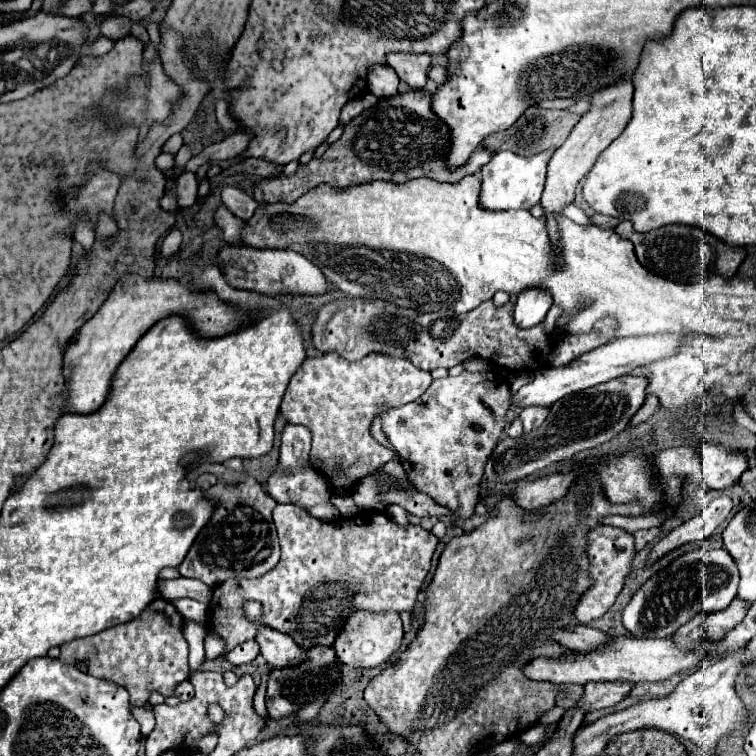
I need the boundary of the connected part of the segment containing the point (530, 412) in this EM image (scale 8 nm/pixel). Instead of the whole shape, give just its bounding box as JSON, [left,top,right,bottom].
[520,405,550,433]

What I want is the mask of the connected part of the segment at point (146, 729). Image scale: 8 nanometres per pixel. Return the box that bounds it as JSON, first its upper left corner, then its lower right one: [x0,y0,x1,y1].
[132,707,154,737]

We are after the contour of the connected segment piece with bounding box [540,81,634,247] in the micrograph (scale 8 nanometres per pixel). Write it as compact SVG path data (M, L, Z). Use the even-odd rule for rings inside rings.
M616 81L616 85L608 85L608 89L598 89L590 99L590 109L580 117L580 121L570 131L568 139L562 143L560 149L556 149L548 163L548 177L540 203L544 207L544 217L548 221L548 237L552 237L552 243L558 247L560 229L556 225L556 215L562 213L566 205L574 203L574 191L580 179L592 169L598 153L604 151L606 145L612 143L618 137L618 133L628 125L632 117L632 93L634 93L632 81Z

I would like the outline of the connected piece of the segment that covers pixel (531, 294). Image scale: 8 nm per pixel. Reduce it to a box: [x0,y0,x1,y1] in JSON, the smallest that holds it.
[514,289,552,329]

